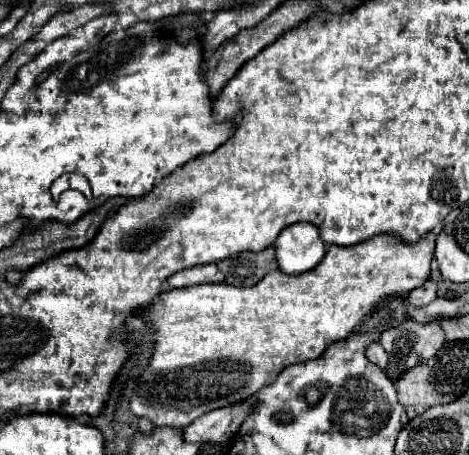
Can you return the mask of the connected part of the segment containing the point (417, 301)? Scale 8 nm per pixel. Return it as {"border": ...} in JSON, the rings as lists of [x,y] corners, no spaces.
{"border":[[[428,279],[422,287],[418,287],[418,289],[414,289],[414,291],[408,293],[408,301],[410,301],[412,305],[418,305],[418,307],[420,307],[420,305],[426,305],[426,303],[430,303],[430,301],[436,299],[438,287],[440,287],[438,281]]]}

